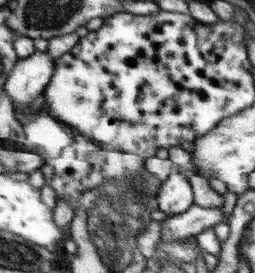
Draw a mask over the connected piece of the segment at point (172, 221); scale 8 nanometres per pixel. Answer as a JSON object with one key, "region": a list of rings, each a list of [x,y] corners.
{"region":[[[192,203],[187,211],[167,216],[162,219],[160,227],[160,241],[170,239],[184,239],[184,237],[196,236],[203,229],[213,228],[222,223],[223,218],[228,219],[229,214],[222,211],[222,207],[205,209]]]}

